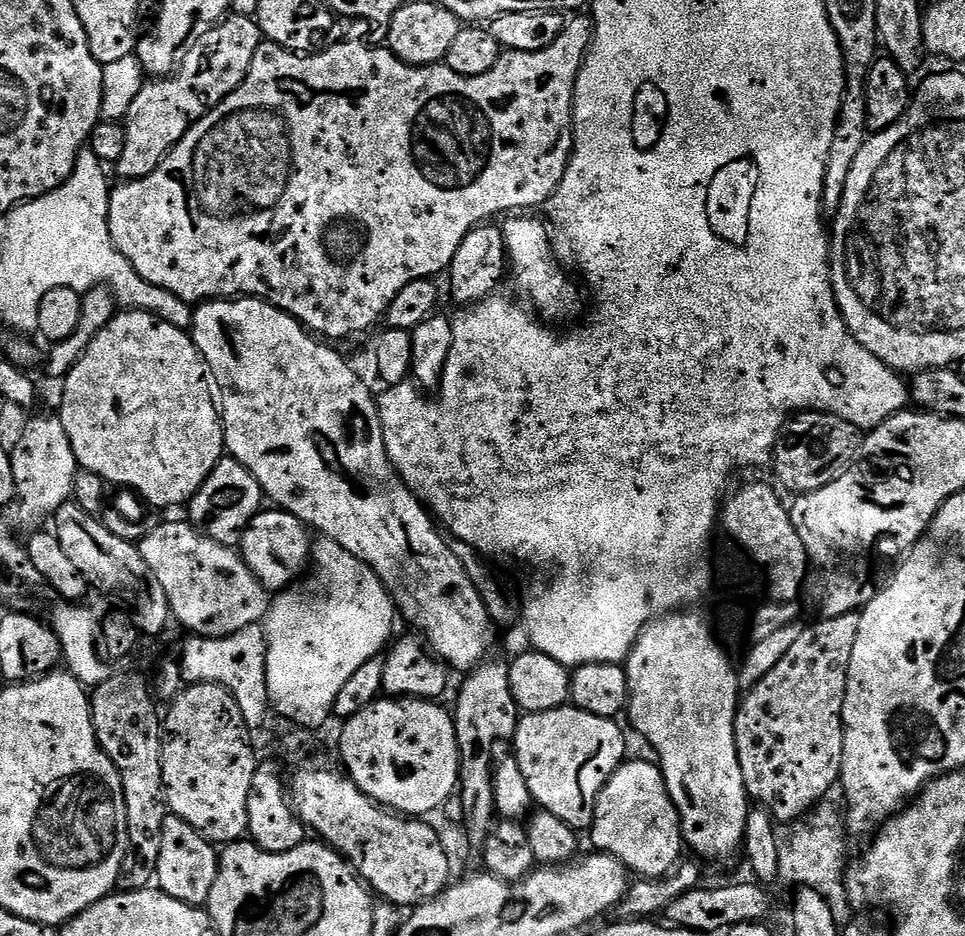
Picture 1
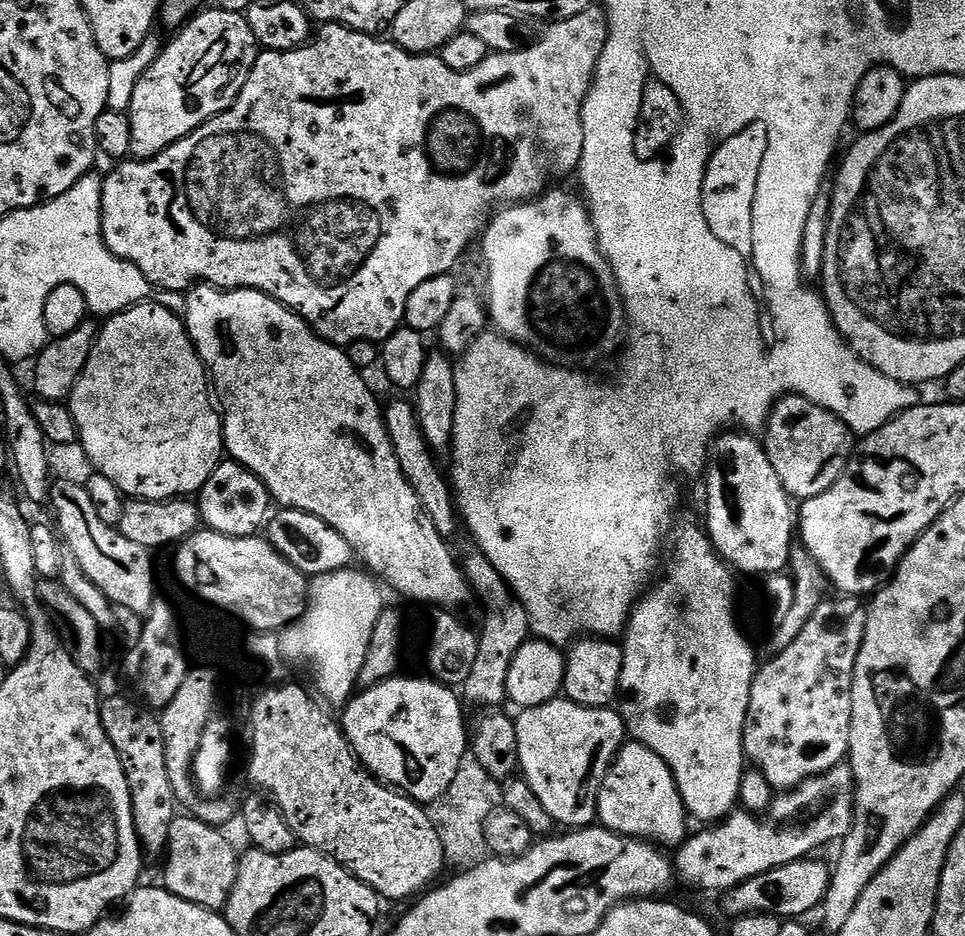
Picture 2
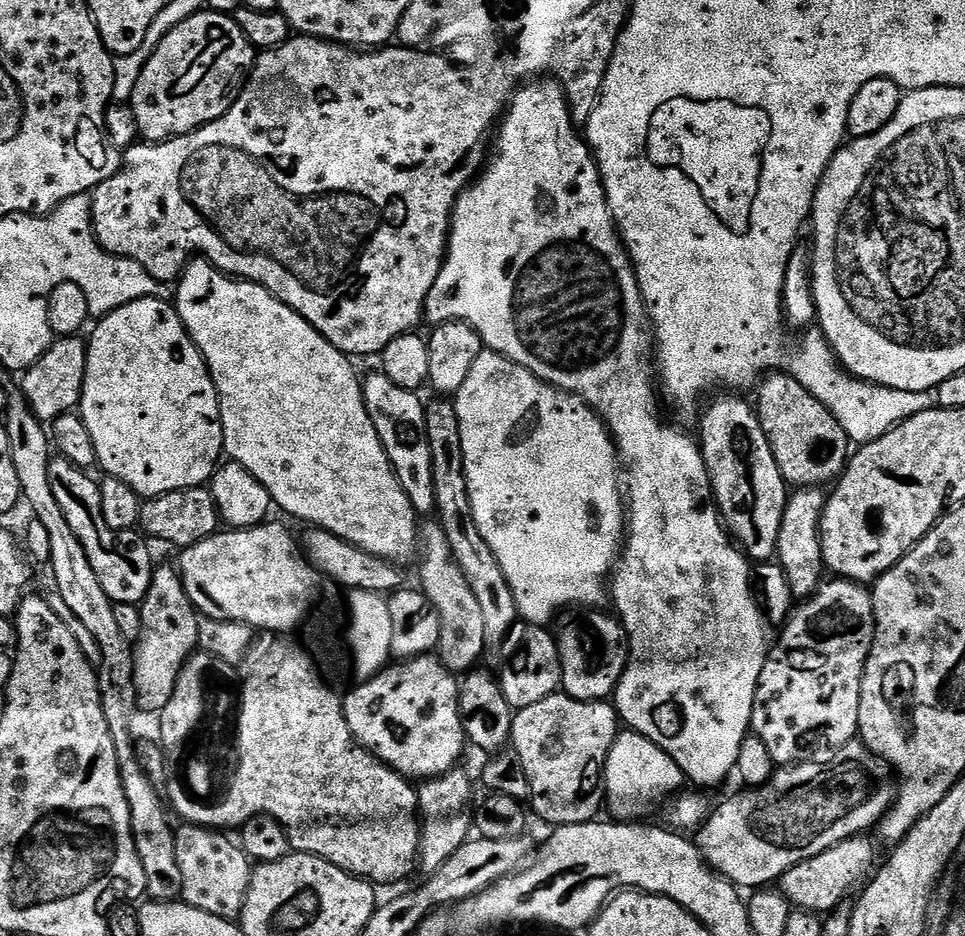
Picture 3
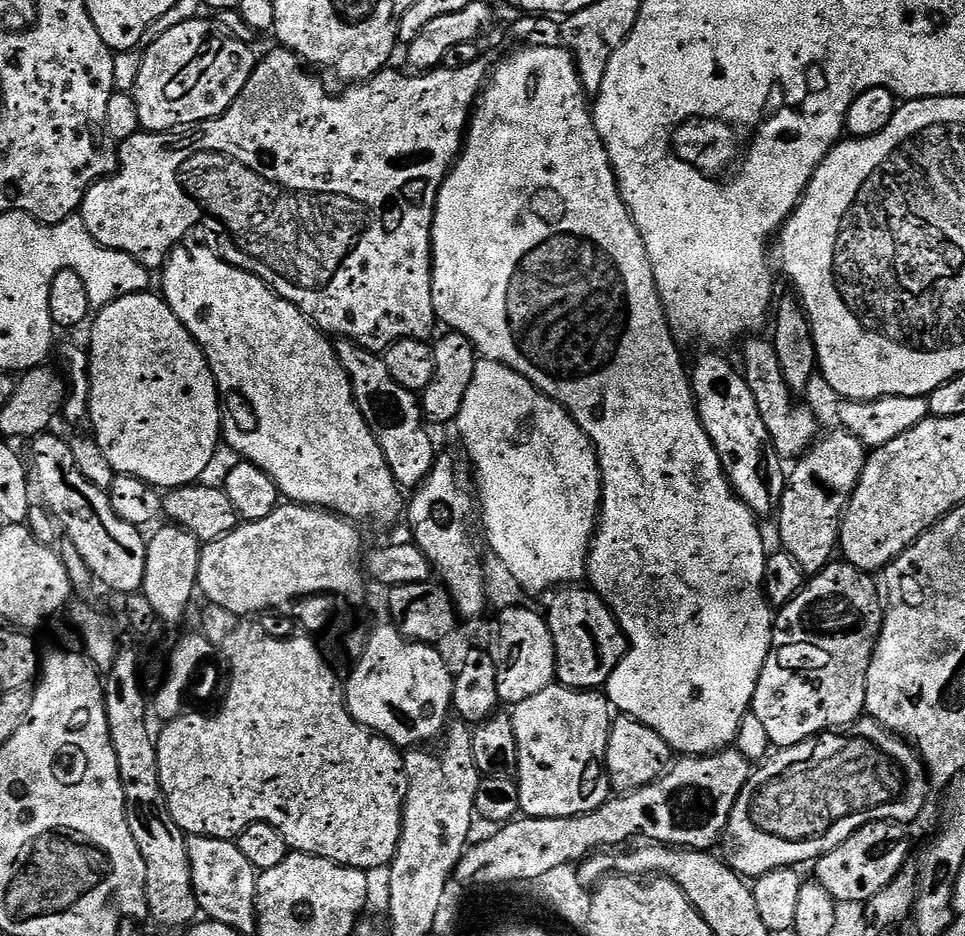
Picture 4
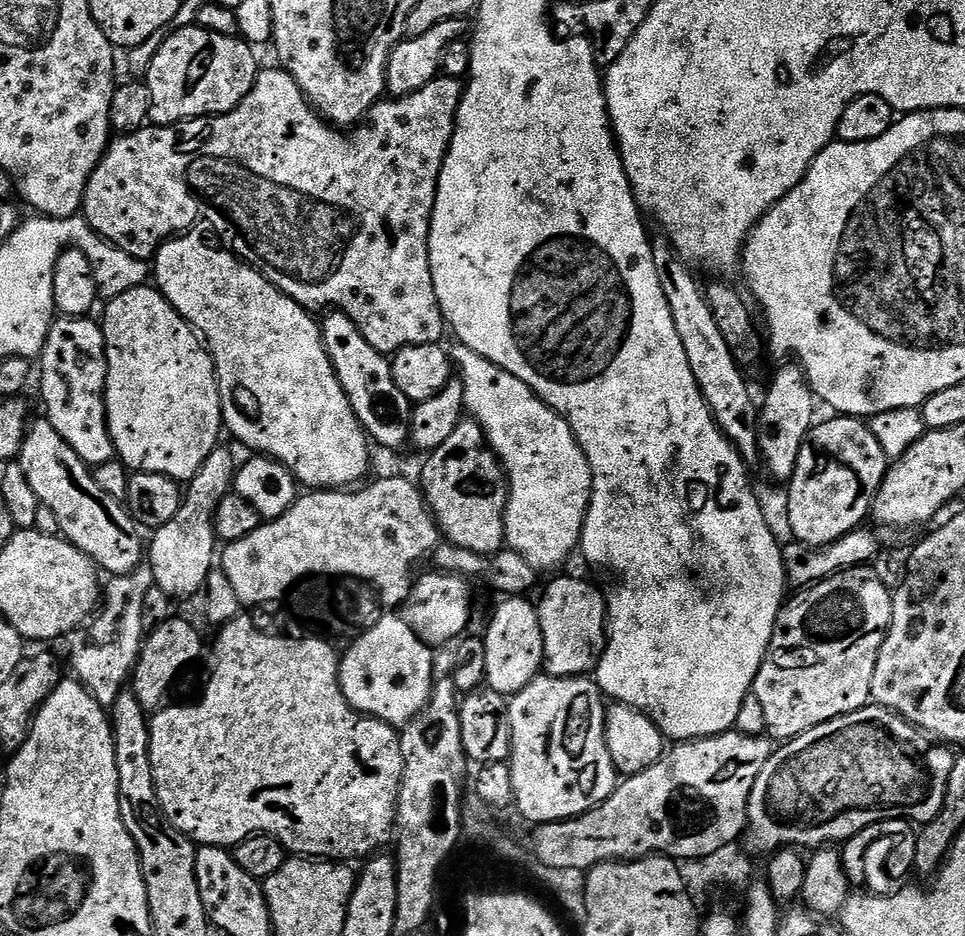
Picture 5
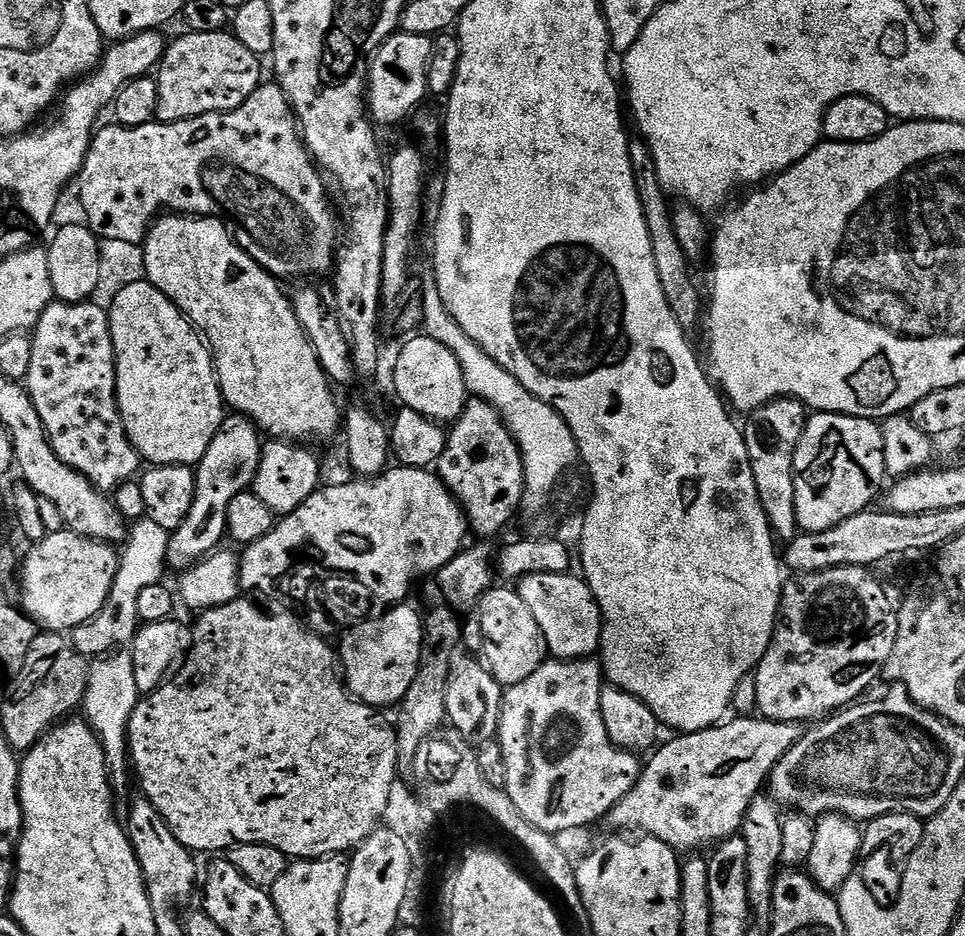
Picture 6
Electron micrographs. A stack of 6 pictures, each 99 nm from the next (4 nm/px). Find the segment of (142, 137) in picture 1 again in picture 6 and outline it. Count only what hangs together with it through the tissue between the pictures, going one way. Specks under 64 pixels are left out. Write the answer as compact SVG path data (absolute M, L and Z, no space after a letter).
M228 30L222 32L188 31L184 36L175 37L165 47L164 56L158 65L160 76L155 77L156 85L158 85L156 120L162 124L173 124L176 120L189 120L211 112L229 112L242 106L242 102L246 102L246 98L250 98L250 94L254 94L254 90L262 83L260 64L262 64L261 57L246 50L246 46L242 46L242 42L238 42L238 38Z

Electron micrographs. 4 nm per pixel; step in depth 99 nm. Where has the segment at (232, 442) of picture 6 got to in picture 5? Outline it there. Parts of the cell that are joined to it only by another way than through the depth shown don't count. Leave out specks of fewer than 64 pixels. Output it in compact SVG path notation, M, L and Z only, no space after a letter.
M224 446L217 447L212 452L210 458L203 463L201 470L195 475L195 478L187 483L181 506L178 514L166 522L166 524L153 531L152 540L148 542L148 567L152 572L152 579L155 587L162 589L164 593L171 598L177 596L190 596L205 587L209 575L212 573L216 562L216 546L218 539L214 522L216 511L221 500L230 492L235 481L236 461L230 451L224 449Z

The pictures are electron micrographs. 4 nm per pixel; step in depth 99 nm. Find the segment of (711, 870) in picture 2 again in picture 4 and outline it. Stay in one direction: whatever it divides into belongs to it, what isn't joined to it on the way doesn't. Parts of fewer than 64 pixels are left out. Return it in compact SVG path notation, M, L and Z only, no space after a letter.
M861 718L857 720L855 724L851 725L850 733L851 732L852 736L844 736L848 734L841 734L839 731L836 730L833 730L831 732L821 732L819 736L812 736L809 738L809 740L803 740L801 744L795 744L794 746L790 746L789 748L779 749L779 751L777 751L775 754L769 755L767 759L765 759L763 763L761 763L759 767L757 767L755 771L753 771L752 775L749 776L748 781L746 782L746 786L738 794L738 798L734 802L734 810L730 814L730 818L728 819L728 825L726 826L726 830L724 831L722 837L722 849L724 848L724 852L722 851L722 859L724 863L730 865L731 868L737 872L737 874L745 878L755 878L757 876L761 876L762 874L766 874L767 872L773 872L774 870L778 870L779 868L801 866L800 864L806 863L807 860L809 860L809 862L815 862L819 860L820 857L824 856L827 852L829 852L830 850L834 850L834 846L838 846L842 842L846 842L846 838L850 838L850 834L854 834L862 826L866 826L867 824L873 824L874 822L878 822L879 820L891 820L893 822L909 822L908 820L914 819L915 816L923 810L924 803L926 803L928 800L928 792L930 793L930 781L924 766L924 761L921 760L920 753L916 751L915 747L913 747L913 745L909 743L907 739L897 736L895 732L889 732L887 728L883 728L881 724L876 723L876 721L871 718Z

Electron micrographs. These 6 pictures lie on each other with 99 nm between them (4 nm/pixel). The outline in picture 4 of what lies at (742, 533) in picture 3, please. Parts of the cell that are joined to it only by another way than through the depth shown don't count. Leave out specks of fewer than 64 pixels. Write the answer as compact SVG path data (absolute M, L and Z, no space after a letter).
M712 350L705 353L699 356L690 372L700 421L718 450L719 460L736 495L756 515L765 518L777 509L781 494L784 493L786 470L783 461L772 445L762 414L743 373L720 356L721 353Z

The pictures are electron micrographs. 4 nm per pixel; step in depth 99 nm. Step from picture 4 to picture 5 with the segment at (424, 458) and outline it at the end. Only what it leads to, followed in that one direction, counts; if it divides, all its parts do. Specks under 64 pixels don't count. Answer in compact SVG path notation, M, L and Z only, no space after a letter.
M335 310L329 311L325 316L326 320L322 320L320 324L323 344L336 371L338 382L342 382L342 390L346 390L346 398L350 398L350 406L360 419L364 431L384 448L407 445L414 404L406 398L406 394L402 394L402 390L398 390L398 382L394 382L391 359L366 342L352 319Z

